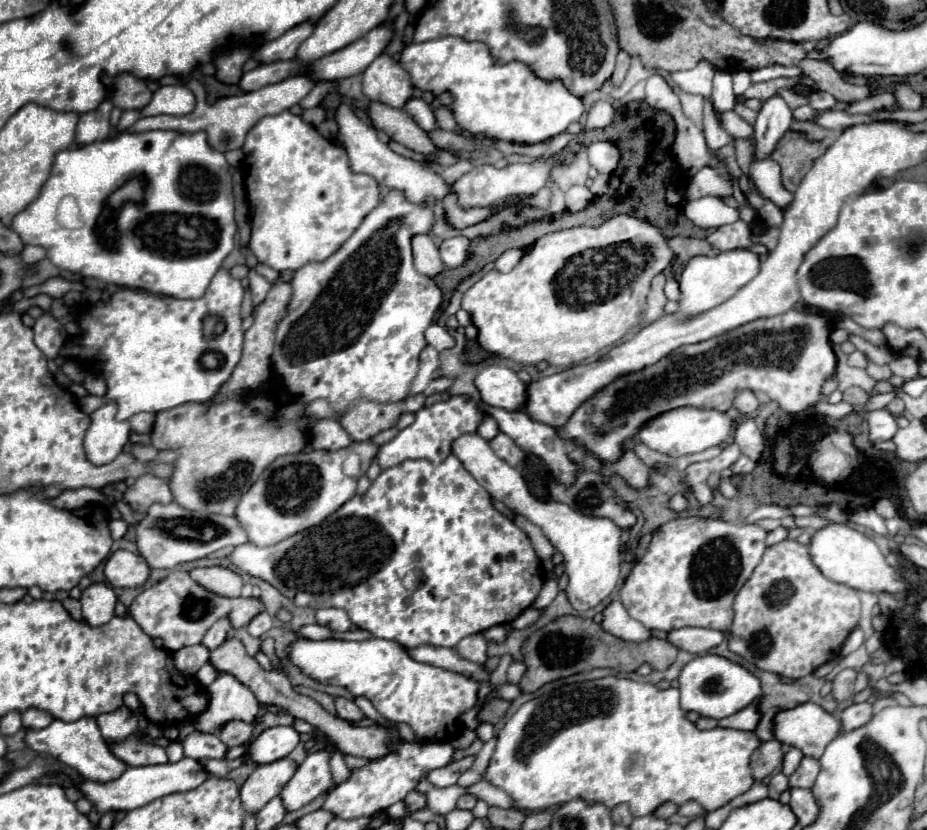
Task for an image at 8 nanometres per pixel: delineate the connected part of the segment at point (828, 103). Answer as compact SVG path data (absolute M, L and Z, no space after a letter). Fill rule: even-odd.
M816 90L816 92L810 94L810 106L812 106L814 110L818 110L818 112L824 112L824 110L832 110L832 108L836 106L836 100L834 100L834 96L830 96L828 92Z

